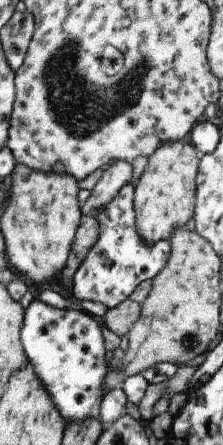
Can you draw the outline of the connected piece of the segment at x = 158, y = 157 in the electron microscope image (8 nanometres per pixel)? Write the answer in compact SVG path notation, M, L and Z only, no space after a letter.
M181 139L161 144L147 158L147 166L134 184L132 197L136 230L144 242L168 240L173 228L180 228L191 219L199 161L196 153L193 144Z

